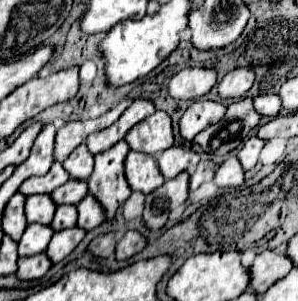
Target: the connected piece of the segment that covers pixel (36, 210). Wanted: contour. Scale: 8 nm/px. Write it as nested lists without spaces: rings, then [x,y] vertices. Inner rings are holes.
[[[48,193],[26,199],[26,219],[28,223],[50,223],[56,213],[54,201],[50,201]]]

